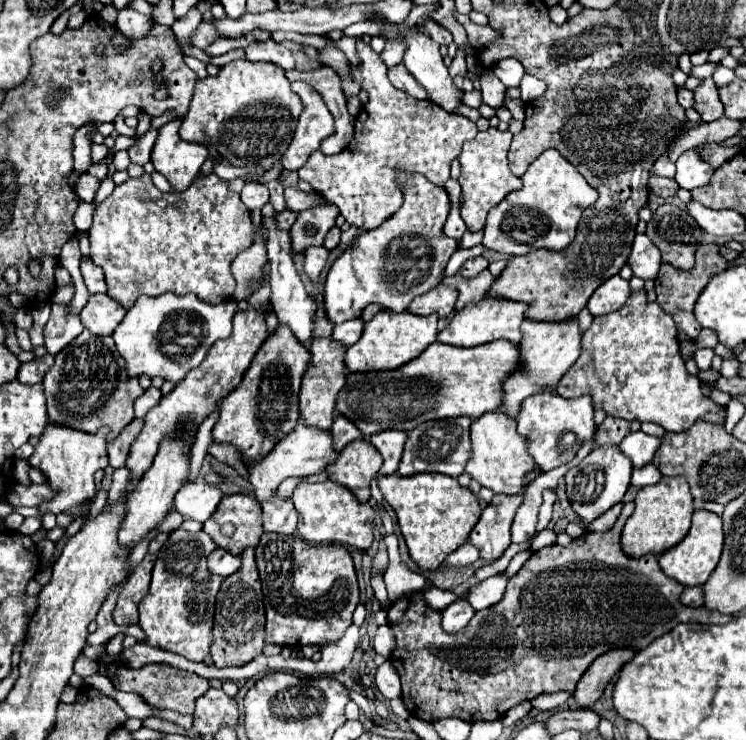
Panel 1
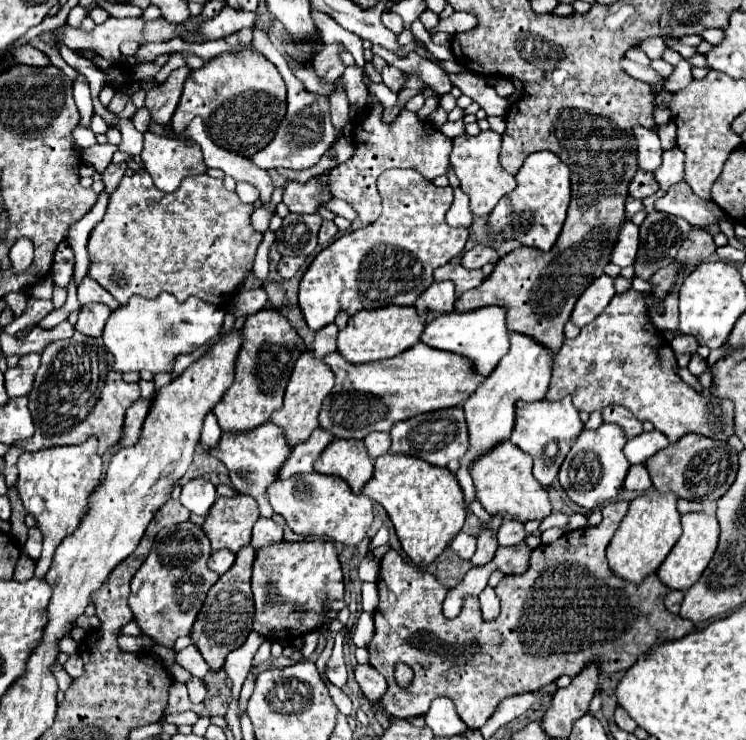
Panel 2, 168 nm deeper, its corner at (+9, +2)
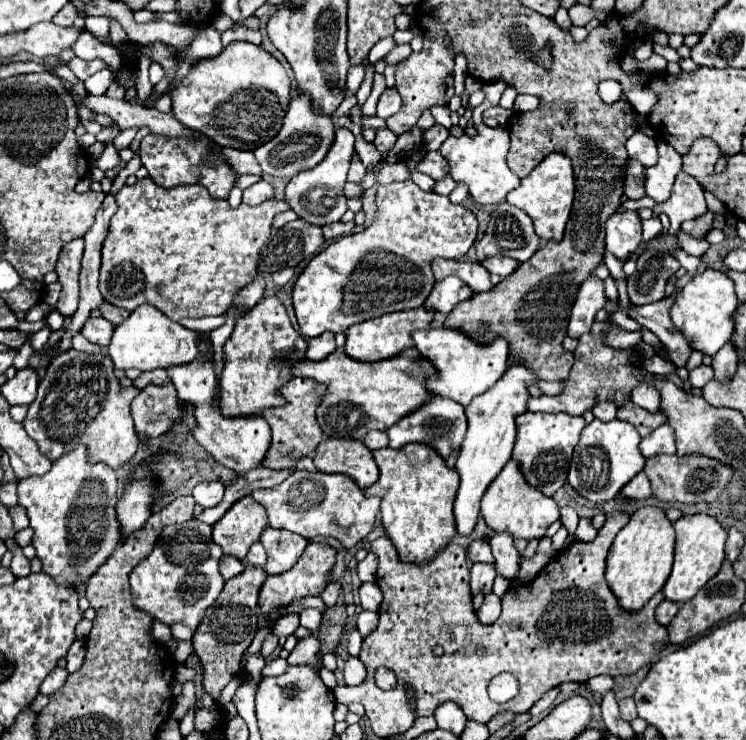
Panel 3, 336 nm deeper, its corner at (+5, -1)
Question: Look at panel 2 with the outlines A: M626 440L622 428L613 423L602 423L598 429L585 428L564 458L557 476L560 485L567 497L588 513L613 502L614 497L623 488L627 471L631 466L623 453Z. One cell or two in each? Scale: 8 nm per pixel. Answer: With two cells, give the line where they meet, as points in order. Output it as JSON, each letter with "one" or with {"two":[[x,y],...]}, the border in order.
{"A":"one"}

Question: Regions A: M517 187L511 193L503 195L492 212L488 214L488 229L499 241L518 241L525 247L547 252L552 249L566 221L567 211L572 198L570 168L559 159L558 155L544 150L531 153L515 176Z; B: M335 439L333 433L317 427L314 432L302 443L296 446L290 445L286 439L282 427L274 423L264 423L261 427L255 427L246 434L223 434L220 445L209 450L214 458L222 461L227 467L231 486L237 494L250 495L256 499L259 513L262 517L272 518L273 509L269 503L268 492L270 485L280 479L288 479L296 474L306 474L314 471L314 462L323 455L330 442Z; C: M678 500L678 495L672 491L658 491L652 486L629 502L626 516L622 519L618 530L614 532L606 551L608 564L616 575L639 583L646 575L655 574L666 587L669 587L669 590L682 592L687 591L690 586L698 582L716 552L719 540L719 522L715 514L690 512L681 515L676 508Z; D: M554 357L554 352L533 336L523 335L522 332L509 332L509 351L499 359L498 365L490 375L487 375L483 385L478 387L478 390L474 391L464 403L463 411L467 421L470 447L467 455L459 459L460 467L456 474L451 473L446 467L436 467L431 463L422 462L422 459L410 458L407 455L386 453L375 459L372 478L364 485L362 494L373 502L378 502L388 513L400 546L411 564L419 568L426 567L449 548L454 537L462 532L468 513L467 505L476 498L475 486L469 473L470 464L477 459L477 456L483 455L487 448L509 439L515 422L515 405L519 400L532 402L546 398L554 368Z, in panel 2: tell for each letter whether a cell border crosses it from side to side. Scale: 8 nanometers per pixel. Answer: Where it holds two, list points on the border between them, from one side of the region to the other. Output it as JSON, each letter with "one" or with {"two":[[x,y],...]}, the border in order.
{"A":"one","B":{"two":[[293,446],[289,456],[278,472],[279,477]]},"C":{"two":[[681,515],[680,535],[657,567],[655,573]]},"D":{"two":[[455,474],[457,483],[463,493],[463,499],[467,504]]}}

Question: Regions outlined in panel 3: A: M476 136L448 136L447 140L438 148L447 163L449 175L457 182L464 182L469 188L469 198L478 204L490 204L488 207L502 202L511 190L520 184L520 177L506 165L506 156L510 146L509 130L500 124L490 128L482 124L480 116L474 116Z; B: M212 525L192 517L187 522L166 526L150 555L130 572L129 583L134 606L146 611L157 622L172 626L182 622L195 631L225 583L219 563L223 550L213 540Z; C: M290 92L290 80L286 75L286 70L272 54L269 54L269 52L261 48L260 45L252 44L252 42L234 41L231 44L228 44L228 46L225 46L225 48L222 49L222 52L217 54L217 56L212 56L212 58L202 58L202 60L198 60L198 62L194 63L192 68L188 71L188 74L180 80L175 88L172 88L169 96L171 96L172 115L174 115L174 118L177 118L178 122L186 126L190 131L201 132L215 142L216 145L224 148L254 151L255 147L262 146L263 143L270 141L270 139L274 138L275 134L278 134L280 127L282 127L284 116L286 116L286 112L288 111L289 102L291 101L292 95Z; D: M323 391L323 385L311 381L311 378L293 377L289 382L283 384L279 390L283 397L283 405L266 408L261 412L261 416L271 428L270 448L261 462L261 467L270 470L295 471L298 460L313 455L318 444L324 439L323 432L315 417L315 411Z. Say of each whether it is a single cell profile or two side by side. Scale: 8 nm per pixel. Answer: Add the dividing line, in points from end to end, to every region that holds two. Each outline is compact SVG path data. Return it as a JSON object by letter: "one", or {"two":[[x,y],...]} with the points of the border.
{"A":"one","B":"one","C":"one","D":"one"}

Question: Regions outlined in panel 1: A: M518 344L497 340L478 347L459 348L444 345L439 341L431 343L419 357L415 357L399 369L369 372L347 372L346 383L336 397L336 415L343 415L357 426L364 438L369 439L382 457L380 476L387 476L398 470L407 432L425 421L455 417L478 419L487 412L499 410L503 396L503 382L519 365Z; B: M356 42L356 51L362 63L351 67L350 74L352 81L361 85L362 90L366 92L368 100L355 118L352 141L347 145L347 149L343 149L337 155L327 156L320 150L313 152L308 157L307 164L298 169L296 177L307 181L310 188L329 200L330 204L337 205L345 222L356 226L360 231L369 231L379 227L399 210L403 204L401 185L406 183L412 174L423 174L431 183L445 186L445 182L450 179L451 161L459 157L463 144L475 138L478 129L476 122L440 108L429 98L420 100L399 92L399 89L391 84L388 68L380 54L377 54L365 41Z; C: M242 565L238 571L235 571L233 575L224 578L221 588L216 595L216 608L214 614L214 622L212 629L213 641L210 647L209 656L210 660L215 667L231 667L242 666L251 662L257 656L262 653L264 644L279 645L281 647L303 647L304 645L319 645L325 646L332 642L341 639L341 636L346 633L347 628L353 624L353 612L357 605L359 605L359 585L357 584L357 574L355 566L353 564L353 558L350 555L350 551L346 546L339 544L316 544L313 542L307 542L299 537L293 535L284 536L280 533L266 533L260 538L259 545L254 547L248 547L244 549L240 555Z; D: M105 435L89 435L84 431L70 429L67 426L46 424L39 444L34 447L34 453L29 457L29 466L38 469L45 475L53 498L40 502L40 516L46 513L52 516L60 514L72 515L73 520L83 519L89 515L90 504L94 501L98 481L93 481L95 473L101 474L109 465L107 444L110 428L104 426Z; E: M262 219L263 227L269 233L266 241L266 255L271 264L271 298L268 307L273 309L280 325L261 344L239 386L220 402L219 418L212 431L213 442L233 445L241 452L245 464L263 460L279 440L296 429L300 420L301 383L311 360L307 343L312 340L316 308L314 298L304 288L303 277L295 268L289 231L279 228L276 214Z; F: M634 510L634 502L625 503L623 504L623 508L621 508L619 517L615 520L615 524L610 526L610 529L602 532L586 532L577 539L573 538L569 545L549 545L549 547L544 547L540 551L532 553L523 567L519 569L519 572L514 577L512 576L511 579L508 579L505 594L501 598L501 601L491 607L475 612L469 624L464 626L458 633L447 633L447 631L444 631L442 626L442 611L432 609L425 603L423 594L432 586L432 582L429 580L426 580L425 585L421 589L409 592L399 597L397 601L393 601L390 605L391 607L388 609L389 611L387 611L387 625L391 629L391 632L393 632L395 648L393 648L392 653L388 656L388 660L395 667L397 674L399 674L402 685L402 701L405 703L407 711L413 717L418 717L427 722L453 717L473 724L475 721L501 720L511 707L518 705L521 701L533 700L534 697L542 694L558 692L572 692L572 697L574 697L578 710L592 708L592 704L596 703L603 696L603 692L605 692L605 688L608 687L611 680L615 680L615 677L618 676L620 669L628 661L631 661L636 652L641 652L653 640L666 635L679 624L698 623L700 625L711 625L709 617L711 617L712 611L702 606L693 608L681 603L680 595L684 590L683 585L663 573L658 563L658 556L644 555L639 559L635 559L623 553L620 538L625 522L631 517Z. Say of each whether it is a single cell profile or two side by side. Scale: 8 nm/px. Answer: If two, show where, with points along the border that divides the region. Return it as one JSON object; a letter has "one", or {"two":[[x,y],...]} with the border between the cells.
{"A":{"two":[[406,432],[397,429],[383,429],[375,432],[369,438]]},"B":"one","C":{"two":[[255,548],[255,564],[261,584],[265,612],[264,643]]},"D":"one","E":{"two":[[280,324],[282,323],[287,326],[301,343],[306,344]]},"F":{"two":[[635,652],[630,647],[623,647],[612,648],[601,654],[578,679],[573,692]]}}

